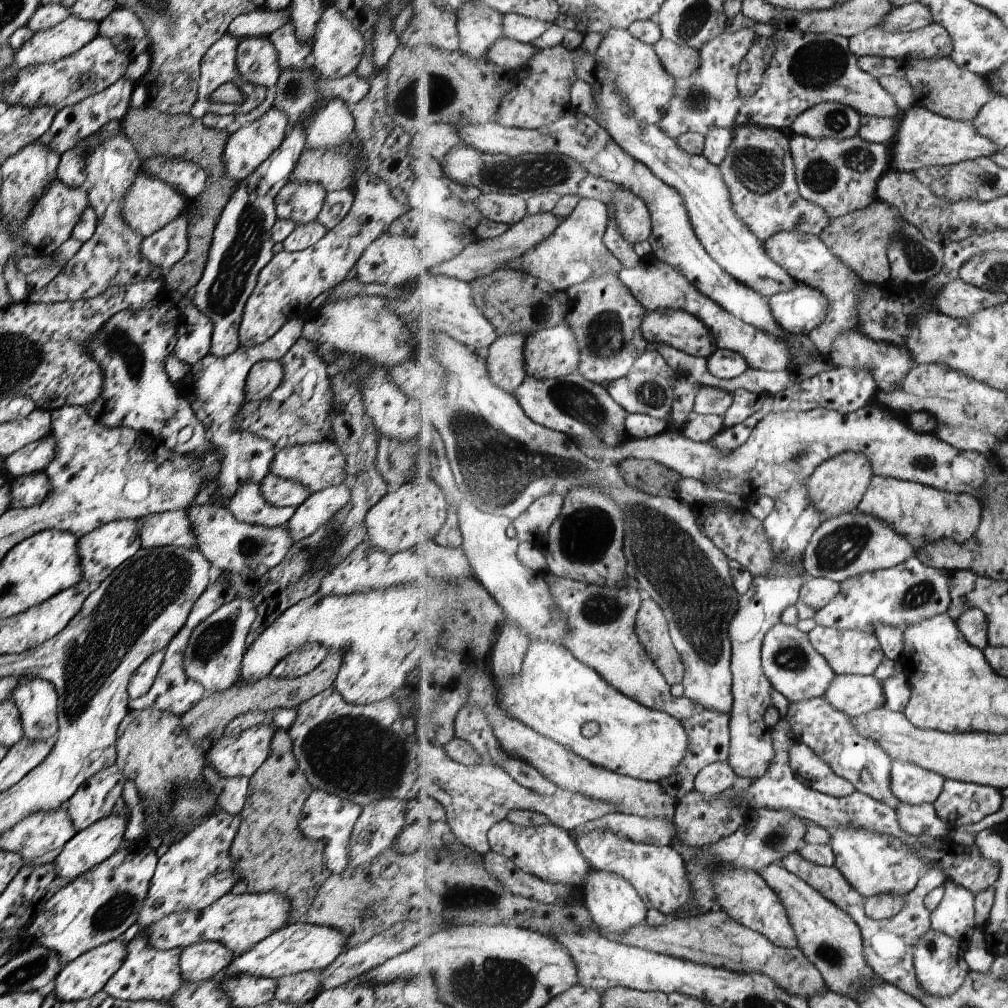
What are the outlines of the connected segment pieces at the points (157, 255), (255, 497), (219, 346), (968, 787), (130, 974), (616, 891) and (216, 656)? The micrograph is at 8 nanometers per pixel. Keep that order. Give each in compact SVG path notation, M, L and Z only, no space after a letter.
M188 210L173 218L163 228L143 237L139 244L139 254L151 266L157 266L164 274L173 264L179 262L187 252L187 224L191 212Z
M255 483L241 485L225 507L232 514L233 520L267 529L283 527L297 508L267 505Z
M295 122L287 128L283 142L271 152L264 162L243 180L237 182L236 188L219 214L212 233L211 244L207 254L201 278L191 295L191 303L199 313L205 314L212 324L209 354L223 358L235 352L238 345L238 327L243 315L247 298L256 284L259 270L271 260L274 245L269 238L269 230L275 220L273 200L287 180L304 150L305 122Z
M946 779L943 792L939 795L938 800L934 802L934 805L936 806L937 814L953 830L957 826L973 824L973 822L979 822L979 820L995 814L1003 806L1003 796L1001 796L1001 791L998 788L989 785Z
M145 926L127 943L127 952L122 965L115 974L104 984L102 988L108 995L122 1001L163 1001L168 999L175 989L183 982L178 969L178 960L182 949L153 948L148 943Z
M591 869L582 887L583 904L590 910L595 926L605 933L626 933L641 923L648 915L646 902L642 895L627 880L615 873Z
M235 597L231 602L219 605L215 612L207 615L191 631L183 653L183 670L185 676L198 682L206 694L221 692L239 682L240 660L246 649L247 632L255 615L255 607L250 598Z

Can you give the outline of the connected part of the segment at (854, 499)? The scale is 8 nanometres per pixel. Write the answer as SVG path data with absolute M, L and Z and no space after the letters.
M842 452L819 465L809 478L810 497L815 506L826 514L826 520L857 511L874 478L874 468L865 453Z

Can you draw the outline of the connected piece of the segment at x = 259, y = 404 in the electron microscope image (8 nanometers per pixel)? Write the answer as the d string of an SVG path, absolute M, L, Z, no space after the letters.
M300 337L278 361L283 368L281 384L259 401L245 401L241 412L237 412L233 428L247 430L259 438L265 438L273 444L275 451L295 444L334 441L329 412L331 412L331 384L328 367L315 354L315 346Z

